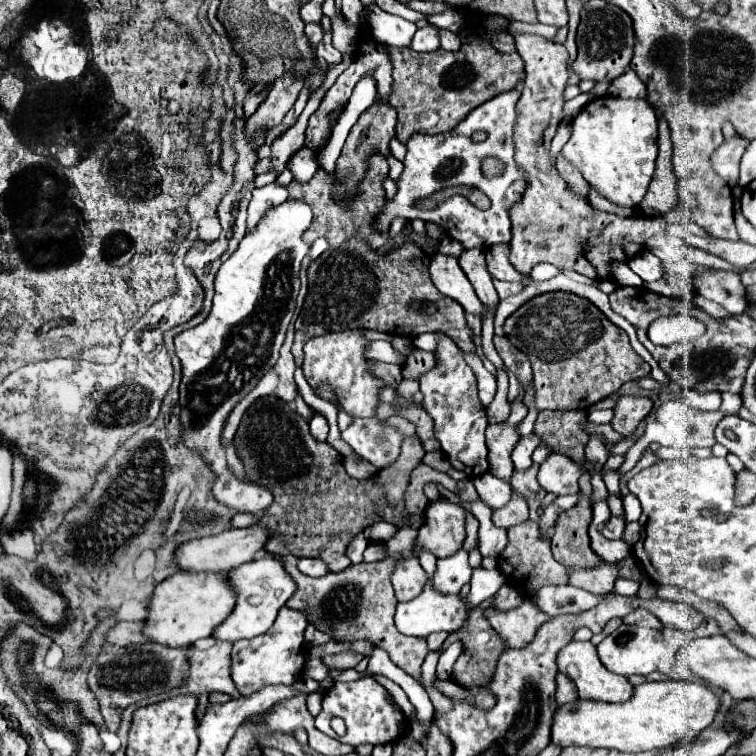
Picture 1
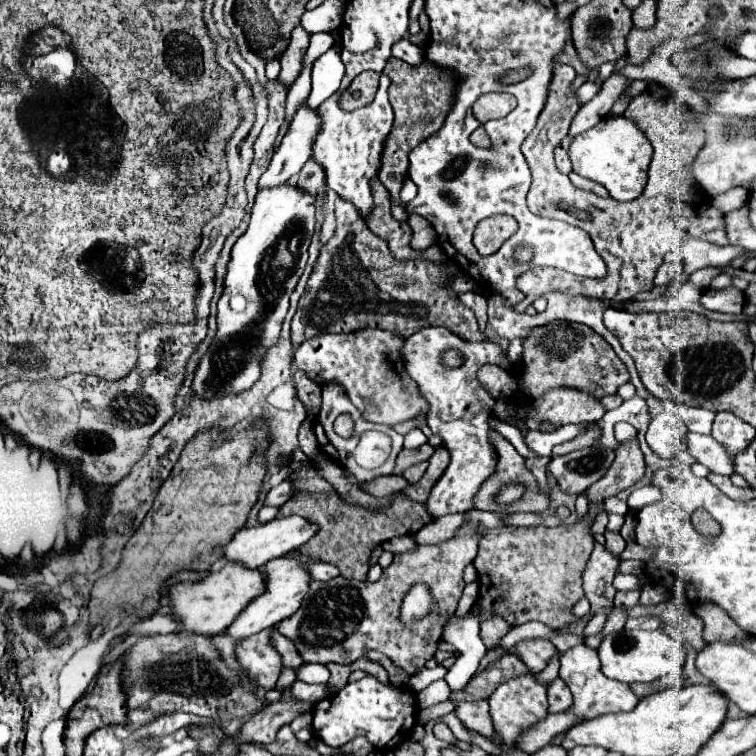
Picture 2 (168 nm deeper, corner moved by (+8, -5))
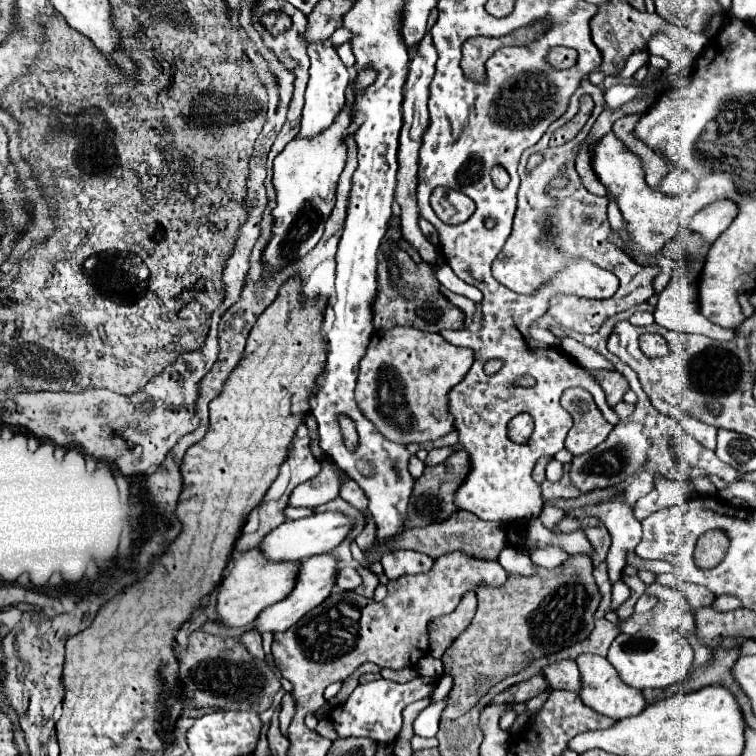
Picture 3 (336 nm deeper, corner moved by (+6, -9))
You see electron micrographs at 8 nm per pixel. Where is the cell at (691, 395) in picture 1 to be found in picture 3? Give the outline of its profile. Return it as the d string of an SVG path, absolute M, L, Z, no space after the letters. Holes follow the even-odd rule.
M683 418L681 420L683 428L687 434L691 434L699 444L703 444L705 448L709 450L715 450L715 436L717 436L717 428L715 426L709 426L701 420L695 420L695 418Z

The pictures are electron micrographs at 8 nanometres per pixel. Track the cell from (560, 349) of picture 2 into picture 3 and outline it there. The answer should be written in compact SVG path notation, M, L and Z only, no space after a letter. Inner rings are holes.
M587 370L595 376L595 380L599 382L599 386L603 388L607 402L611 406L619 404L623 400L623 394L629 390L629 384L625 380L625 376L617 370Z

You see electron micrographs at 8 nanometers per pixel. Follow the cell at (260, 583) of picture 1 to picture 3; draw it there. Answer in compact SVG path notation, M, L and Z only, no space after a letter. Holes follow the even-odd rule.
M321 554L321 556L311 556L299 562L299 572L297 572L297 580L295 580L295 588L293 592L283 598L281 602L267 606L265 610L259 612L253 628L257 632L285 632L289 630L297 620L301 620L309 610L313 610L315 606L319 606L319 602L323 602L323 598L327 598L331 594L331 588L335 584L335 574L337 574L339 566L335 562L335 558L329 558L329 554Z

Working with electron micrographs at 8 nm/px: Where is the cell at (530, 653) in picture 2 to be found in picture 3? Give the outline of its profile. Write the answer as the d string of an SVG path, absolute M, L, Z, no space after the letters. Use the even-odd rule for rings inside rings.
M559 660L543 670L547 682L551 688L563 688L563 690L579 690L579 670L575 660Z

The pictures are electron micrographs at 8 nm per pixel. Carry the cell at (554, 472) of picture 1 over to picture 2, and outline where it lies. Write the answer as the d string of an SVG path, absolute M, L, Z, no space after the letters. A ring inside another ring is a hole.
M583 448L565 456L555 456L547 472L557 480L563 492L581 494L609 470L613 458L615 450L611 448Z

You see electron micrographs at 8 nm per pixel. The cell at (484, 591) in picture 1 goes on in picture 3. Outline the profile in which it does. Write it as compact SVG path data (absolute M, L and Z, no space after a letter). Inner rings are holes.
M445 696L445 698L439 700L439 702L429 704L429 706L415 718L413 730L415 730L417 736L431 738L431 736L437 734L437 730L439 730L439 720L441 720L441 714L443 714L443 710L445 710L445 706L447 706L447 700L449 700L449 696Z

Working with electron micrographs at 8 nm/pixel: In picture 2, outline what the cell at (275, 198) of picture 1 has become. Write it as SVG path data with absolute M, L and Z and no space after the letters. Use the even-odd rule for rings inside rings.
M307 100L297 108L289 130L285 132L277 152L271 158L269 168L259 180L259 188L279 186L287 182L291 176L299 174L303 164L311 158L315 136L321 128L321 116L317 108L309 108Z

